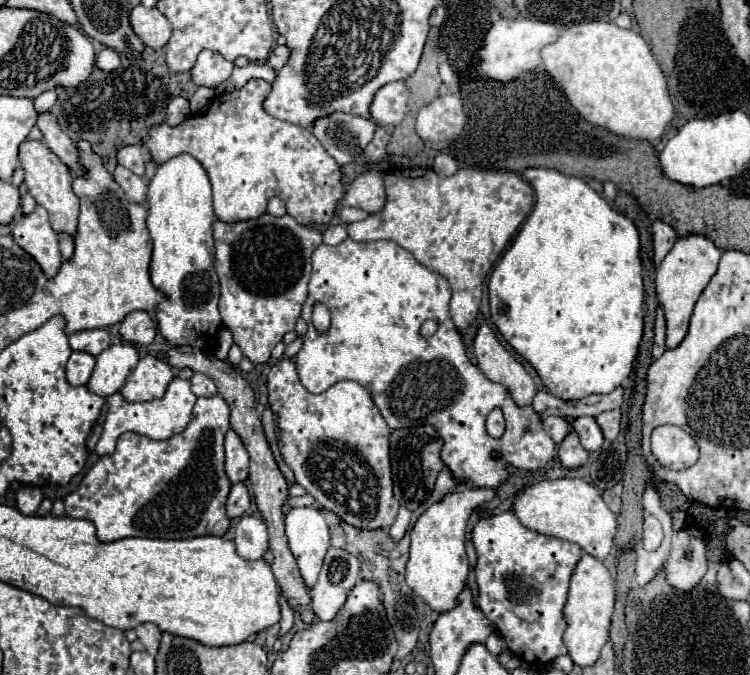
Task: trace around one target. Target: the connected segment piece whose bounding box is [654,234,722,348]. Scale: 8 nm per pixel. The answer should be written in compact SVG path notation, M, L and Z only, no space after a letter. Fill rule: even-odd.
M692 234L676 240L674 248L666 254L662 264L656 268L654 284L656 284L658 302L662 304L666 316L666 348L676 348L686 336L692 308L698 296L702 294L702 290L706 288L706 284L710 282L710 278L716 274L720 256L722 252L706 236Z

